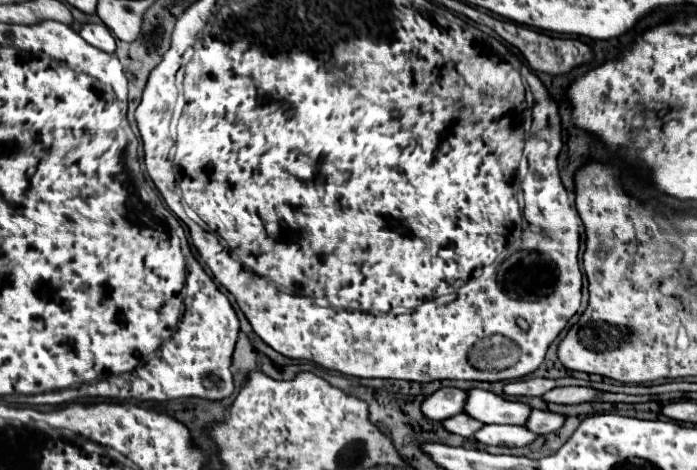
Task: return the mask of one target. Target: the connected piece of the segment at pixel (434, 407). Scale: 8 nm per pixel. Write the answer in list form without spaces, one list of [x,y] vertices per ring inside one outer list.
[[[440,388],[422,402],[422,412],[426,418],[442,422],[464,410],[464,398],[468,398],[464,390]]]

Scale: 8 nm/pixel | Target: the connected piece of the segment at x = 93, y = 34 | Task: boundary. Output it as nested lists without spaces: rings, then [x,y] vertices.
[[[86,24],[82,30],[80,30],[80,36],[84,36],[84,40],[108,54],[114,54],[116,52],[116,40],[114,36],[110,34],[110,30],[104,26],[104,24]]]

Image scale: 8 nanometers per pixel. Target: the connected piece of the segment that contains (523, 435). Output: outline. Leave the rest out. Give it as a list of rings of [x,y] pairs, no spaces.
[[[490,424],[484,426],[482,430],[478,430],[474,434],[474,438],[486,446],[528,446],[532,444],[538,434],[532,434],[532,430],[528,430],[526,426],[508,426],[508,424]]]

